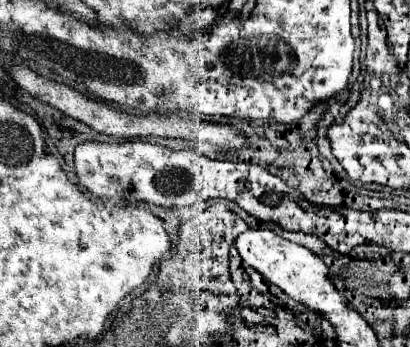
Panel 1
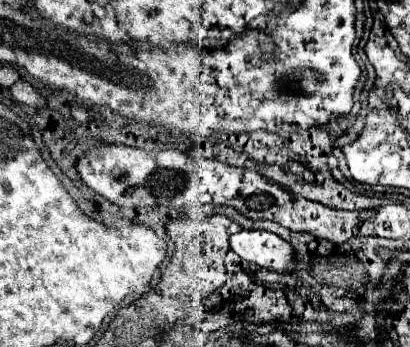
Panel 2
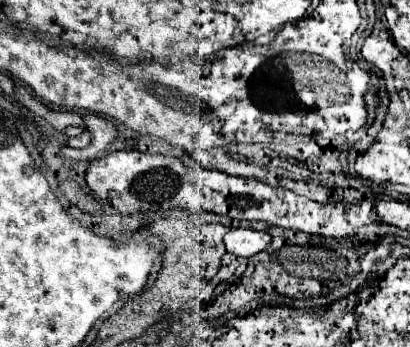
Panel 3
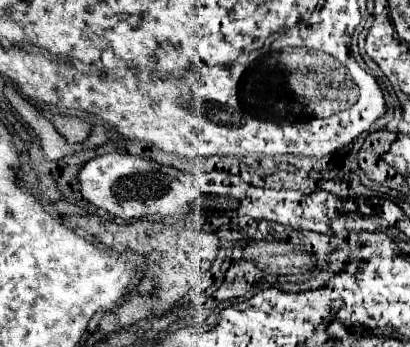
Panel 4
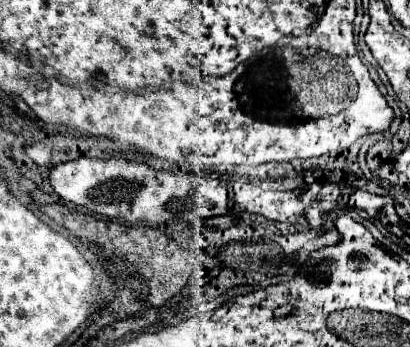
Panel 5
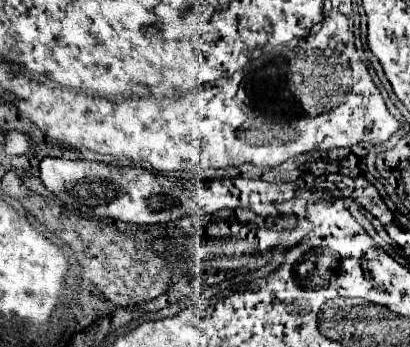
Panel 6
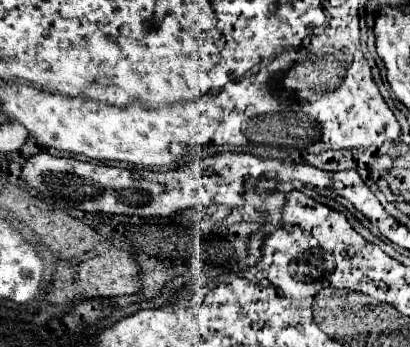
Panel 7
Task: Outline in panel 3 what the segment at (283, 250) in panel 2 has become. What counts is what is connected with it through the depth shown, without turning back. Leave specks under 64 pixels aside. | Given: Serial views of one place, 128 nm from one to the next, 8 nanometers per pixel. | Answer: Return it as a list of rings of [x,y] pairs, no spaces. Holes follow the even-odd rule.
[[[236,228],[224,236],[224,244],[230,254],[250,258],[250,256],[266,250],[272,244],[272,236],[268,232]]]

